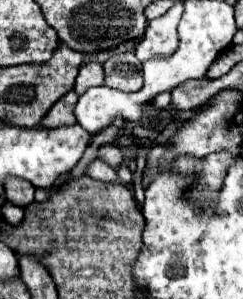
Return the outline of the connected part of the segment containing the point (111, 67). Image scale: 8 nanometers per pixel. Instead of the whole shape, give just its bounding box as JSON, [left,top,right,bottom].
[104,52,142,90]

